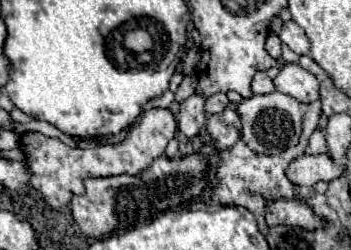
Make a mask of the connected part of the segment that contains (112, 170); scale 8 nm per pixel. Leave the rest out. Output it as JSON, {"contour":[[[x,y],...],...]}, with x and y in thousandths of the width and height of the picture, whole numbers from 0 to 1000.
{"contour":[[[481,436],[413,444],[402,492],[379,508],[362,548],[333,580],[282,580],[259,596],[202,596],[168,556],[128,548],[117,532],[60,540],[60,596],[88,692],[88,748],[140,812],[168,836],[202,804],[202,780],[236,772],[236,724],[248,708],[316,708],[316,700],[390,700],[419,676],[447,628],[464,620],[476,572],[499,548],[504,484]]]}

